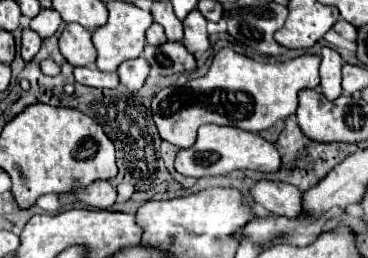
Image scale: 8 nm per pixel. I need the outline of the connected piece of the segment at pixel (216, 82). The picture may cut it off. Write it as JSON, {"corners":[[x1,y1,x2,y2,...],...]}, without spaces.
{"corners":[[222,48,206,76,188,80,180,88,160,90,150,106,152,118,158,126,160,138,180,148,190,148,196,140,196,132,204,124,236,126,248,132,260,132,272,128,278,120,286,120,296,112,298,90,316,88,320,56,304,54,286,64,260,64,230,48]]}

